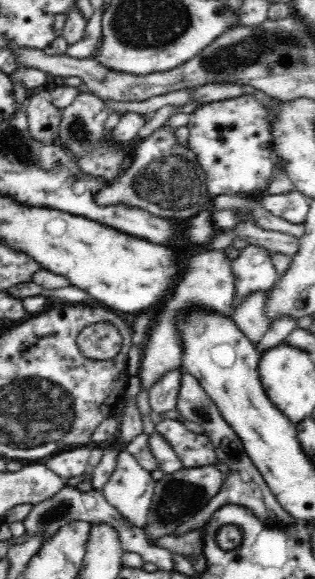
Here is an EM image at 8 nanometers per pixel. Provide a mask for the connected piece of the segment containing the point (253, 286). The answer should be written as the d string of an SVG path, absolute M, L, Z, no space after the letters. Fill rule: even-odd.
M247 245L242 249L240 255L231 262L231 273L236 285L237 307L246 296L252 295L252 292L269 292L279 280L271 253L257 245Z

